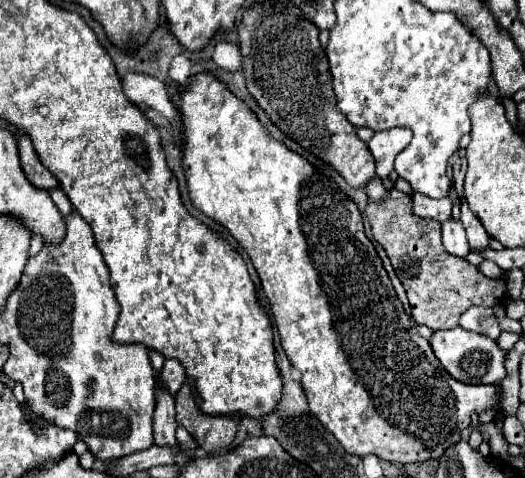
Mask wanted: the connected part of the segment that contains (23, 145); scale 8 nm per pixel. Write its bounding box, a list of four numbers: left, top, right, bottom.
[19,135,59,191]

